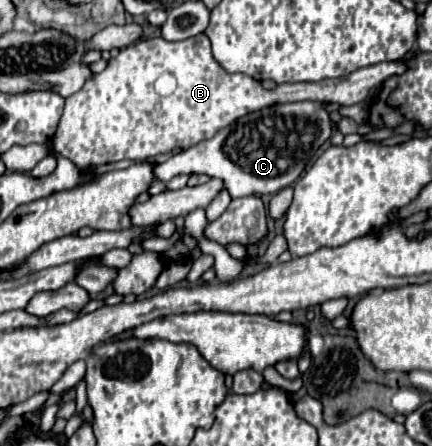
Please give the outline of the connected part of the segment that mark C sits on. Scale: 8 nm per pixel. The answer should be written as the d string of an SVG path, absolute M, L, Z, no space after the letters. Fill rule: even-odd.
M314 101L284 103L260 109L258 113L248 113L234 125L220 129L212 139L206 139L164 163L158 163L154 173L160 181L170 181L180 173L206 173L224 181L226 191L232 199L246 195L278 193L280 189L292 185L306 163L318 151L318 147L330 139L332 123L328 111Z

